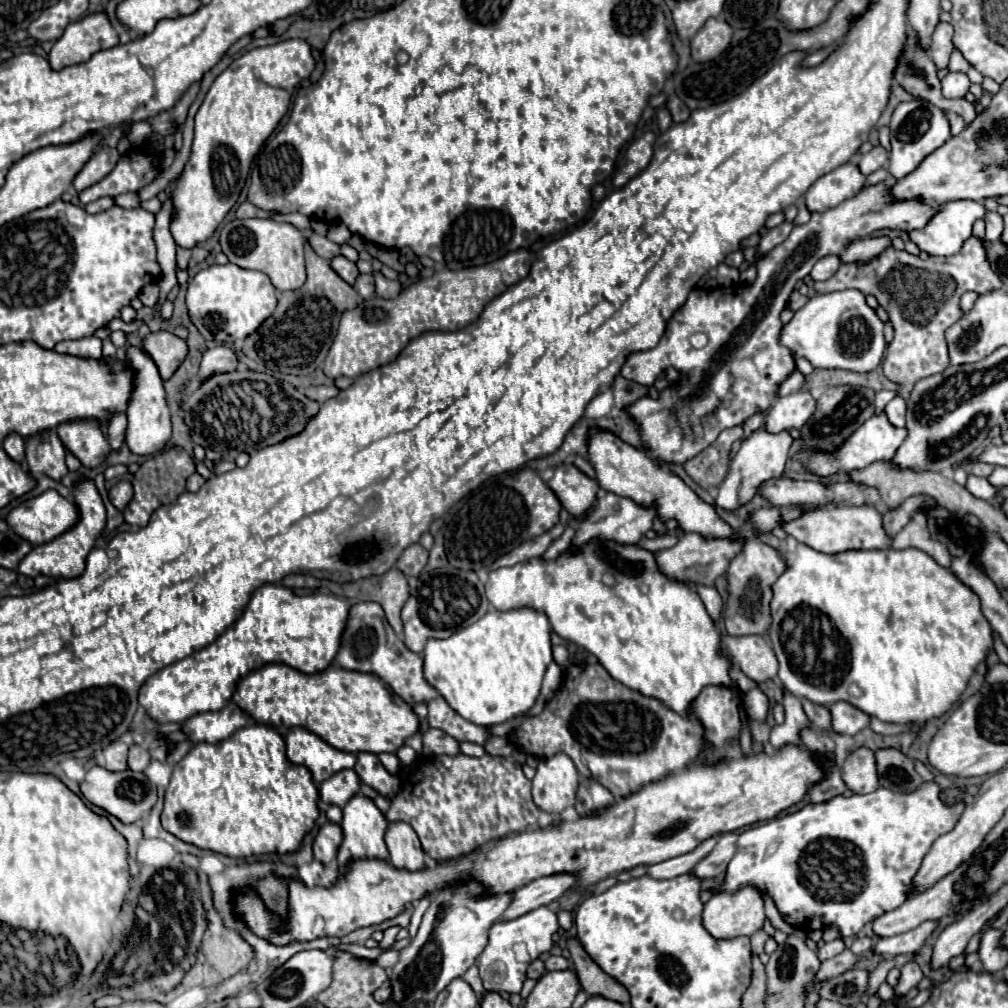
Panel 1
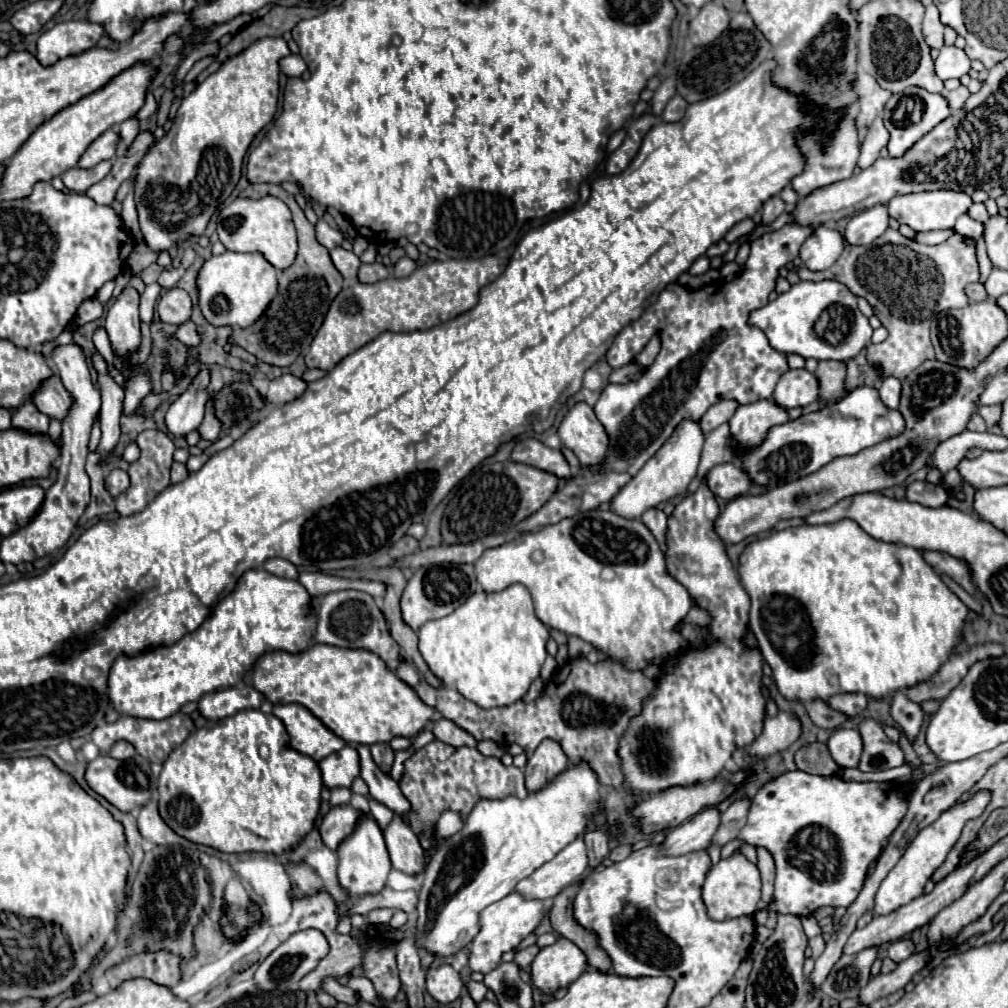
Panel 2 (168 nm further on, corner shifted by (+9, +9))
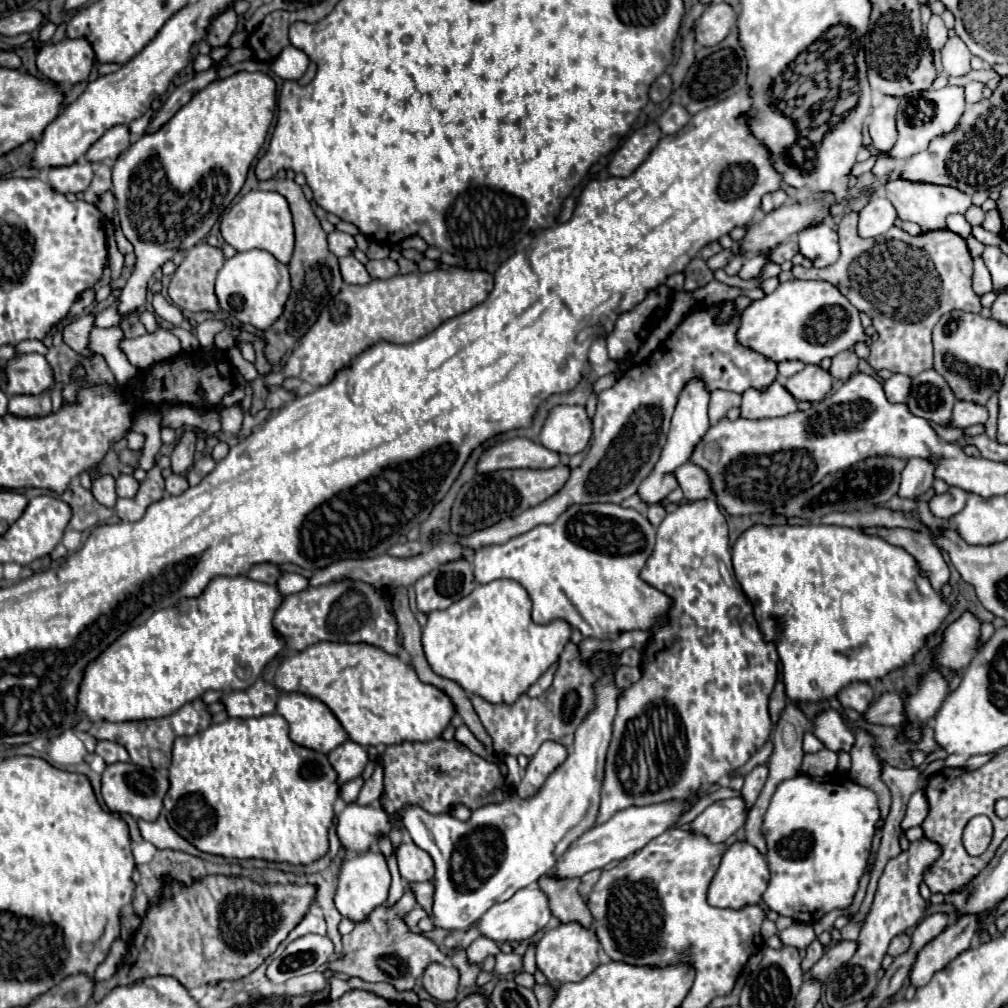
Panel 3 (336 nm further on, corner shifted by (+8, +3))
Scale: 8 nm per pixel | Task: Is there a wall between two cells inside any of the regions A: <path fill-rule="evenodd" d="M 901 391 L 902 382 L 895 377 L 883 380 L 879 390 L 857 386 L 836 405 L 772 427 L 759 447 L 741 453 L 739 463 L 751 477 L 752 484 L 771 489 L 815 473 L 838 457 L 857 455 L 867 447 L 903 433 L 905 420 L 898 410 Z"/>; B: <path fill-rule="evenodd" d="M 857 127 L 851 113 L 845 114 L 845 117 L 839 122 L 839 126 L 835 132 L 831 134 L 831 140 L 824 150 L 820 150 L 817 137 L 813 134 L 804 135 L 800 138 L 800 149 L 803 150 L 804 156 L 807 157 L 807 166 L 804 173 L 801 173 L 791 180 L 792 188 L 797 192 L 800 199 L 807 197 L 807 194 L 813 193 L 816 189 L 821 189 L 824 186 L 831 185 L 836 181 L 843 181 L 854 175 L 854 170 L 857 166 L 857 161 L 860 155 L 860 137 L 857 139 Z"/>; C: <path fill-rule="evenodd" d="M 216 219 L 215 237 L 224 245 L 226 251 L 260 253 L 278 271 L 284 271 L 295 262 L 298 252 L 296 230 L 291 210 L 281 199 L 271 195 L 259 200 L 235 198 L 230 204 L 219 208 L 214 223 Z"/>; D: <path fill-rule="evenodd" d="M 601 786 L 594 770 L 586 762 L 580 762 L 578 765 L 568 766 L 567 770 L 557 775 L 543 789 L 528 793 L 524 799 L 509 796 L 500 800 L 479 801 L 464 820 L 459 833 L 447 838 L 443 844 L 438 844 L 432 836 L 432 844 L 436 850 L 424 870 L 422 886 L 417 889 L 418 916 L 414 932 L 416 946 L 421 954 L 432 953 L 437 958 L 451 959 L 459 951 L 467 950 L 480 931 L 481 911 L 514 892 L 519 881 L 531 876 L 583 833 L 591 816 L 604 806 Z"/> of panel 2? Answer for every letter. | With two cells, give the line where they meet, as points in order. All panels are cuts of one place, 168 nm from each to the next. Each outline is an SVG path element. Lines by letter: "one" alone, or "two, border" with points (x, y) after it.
A: two, border (878, 390), (880, 400), (889, 408), (897, 410)
B: one
C: one
D: one

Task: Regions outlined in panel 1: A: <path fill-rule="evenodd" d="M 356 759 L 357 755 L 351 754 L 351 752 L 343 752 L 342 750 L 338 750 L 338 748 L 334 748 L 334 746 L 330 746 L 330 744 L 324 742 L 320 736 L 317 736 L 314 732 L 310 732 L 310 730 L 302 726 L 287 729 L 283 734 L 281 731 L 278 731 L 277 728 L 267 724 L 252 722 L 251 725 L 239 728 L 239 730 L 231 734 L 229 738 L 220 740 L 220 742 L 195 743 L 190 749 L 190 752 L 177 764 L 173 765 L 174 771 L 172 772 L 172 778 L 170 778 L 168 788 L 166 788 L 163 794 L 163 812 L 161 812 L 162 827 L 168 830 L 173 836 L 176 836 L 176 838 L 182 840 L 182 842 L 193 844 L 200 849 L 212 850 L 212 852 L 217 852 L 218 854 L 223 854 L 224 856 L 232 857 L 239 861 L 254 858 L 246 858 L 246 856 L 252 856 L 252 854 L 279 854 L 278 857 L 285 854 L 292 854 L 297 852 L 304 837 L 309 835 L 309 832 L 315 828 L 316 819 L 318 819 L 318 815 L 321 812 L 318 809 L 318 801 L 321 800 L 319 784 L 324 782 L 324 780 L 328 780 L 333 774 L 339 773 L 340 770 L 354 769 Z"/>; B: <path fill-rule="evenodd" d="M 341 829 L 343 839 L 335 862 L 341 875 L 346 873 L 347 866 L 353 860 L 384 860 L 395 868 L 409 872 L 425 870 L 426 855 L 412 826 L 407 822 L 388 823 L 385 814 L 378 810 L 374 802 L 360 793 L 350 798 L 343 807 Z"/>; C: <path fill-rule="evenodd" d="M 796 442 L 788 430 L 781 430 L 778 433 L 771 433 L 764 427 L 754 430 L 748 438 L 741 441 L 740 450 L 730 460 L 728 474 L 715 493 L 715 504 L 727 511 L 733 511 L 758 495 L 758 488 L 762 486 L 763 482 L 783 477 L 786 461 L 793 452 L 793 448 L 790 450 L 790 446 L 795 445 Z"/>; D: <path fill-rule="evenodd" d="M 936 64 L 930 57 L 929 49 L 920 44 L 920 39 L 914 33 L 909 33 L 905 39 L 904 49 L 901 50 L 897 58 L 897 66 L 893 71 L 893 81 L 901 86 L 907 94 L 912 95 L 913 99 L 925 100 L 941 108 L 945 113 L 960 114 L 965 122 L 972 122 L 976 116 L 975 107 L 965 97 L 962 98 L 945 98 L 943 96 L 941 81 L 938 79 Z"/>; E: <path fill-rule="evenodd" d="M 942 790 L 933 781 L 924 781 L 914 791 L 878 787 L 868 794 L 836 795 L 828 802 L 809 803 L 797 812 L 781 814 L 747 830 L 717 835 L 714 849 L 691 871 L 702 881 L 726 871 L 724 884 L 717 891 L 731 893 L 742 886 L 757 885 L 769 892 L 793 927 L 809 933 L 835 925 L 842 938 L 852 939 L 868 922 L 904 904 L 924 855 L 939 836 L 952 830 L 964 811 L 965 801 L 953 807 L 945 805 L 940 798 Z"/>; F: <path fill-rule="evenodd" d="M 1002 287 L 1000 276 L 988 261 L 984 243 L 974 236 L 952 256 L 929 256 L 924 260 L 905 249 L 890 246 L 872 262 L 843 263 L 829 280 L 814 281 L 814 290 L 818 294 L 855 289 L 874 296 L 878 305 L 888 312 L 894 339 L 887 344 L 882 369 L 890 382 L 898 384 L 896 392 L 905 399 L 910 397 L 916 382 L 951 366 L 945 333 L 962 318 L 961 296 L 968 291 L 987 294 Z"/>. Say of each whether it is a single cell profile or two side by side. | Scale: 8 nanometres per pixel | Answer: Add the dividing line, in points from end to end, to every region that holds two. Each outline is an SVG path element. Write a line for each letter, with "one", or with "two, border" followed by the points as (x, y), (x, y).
A: two, border (284, 734), (286, 756), (293, 763), (303, 765), (311, 773), (312, 779), (318, 785)
B: two, border (389, 823), (385, 831), (384, 842), (390, 862)
C: one
D: one
E: two, border (740, 831), (736, 838), (735, 853), (725, 870)
F: one

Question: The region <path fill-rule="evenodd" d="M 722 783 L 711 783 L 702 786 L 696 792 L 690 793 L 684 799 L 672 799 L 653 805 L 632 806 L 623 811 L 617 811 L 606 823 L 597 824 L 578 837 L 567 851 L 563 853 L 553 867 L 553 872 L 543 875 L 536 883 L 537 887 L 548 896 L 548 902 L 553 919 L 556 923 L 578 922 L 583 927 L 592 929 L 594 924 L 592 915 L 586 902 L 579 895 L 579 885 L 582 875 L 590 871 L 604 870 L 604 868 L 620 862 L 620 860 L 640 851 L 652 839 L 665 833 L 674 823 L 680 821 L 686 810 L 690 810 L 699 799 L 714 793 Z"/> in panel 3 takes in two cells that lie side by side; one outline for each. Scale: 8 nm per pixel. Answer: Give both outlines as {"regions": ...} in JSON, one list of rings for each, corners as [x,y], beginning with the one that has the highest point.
{"regions":[[[[711,783],[702,786],[696,792],[690,793],[684,799],[672,799],[653,805],[632,806],[623,811],[617,811],[606,823],[597,824],[578,837],[567,851],[563,853],[553,867],[555,878],[579,878],[590,871],[604,870],[604,868],[620,862],[620,860],[640,851],[652,839],[665,833],[674,823],[680,821],[686,810],[690,810],[699,799],[714,793],[722,783]]],[[[549,873],[540,877],[536,885],[548,896],[556,923],[578,922],[592,929],[594,922],[589,907],[579,895],[580,883],[580,878],[555,878]]]]}

